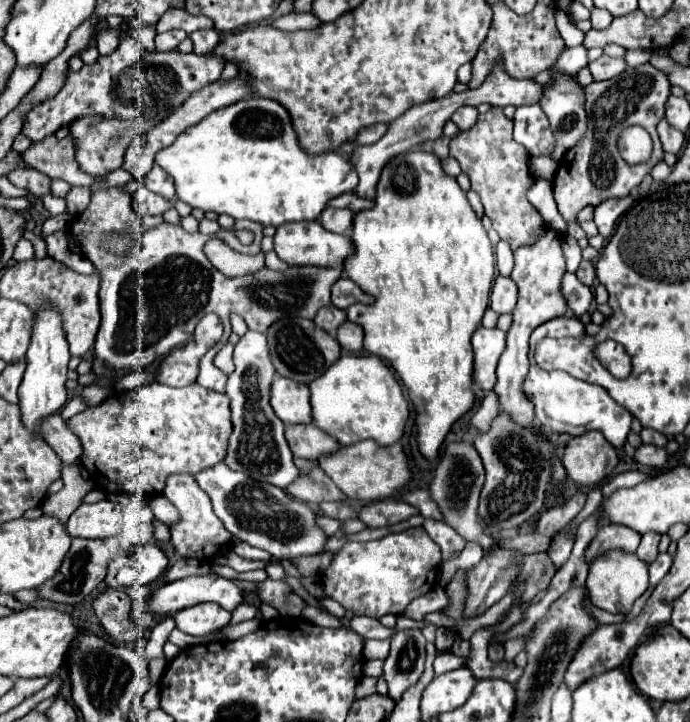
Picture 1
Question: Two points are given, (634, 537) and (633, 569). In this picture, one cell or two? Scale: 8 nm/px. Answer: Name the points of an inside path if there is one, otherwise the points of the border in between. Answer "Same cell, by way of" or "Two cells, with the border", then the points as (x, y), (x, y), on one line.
Two cells, with the border (589, 563), (591, 563), (593, 559), (597, 559), (597, 557), (604, 556), (605, 553), (608, 553), (609, 551), (621, 550), (624, 552), (635, 553)

